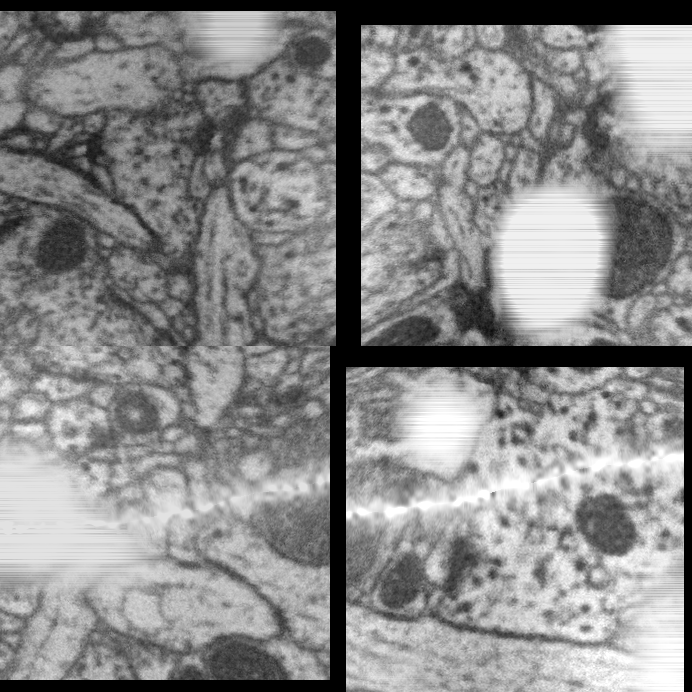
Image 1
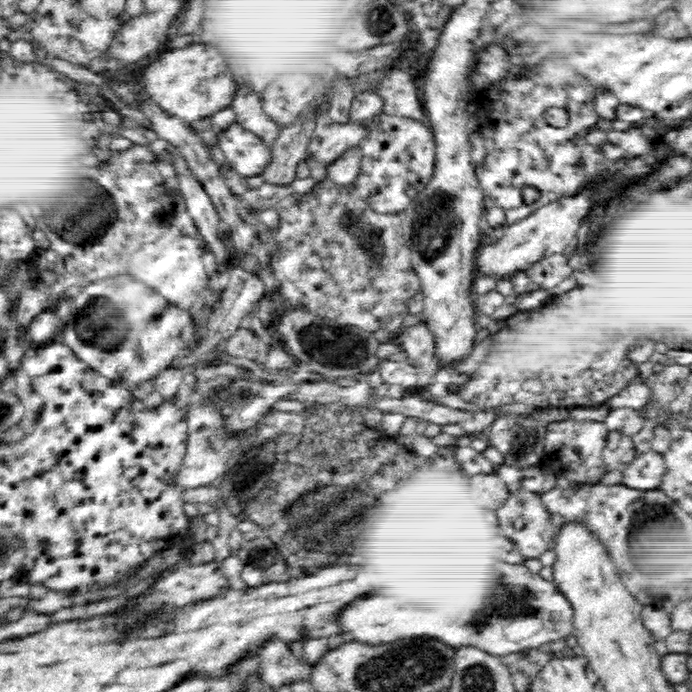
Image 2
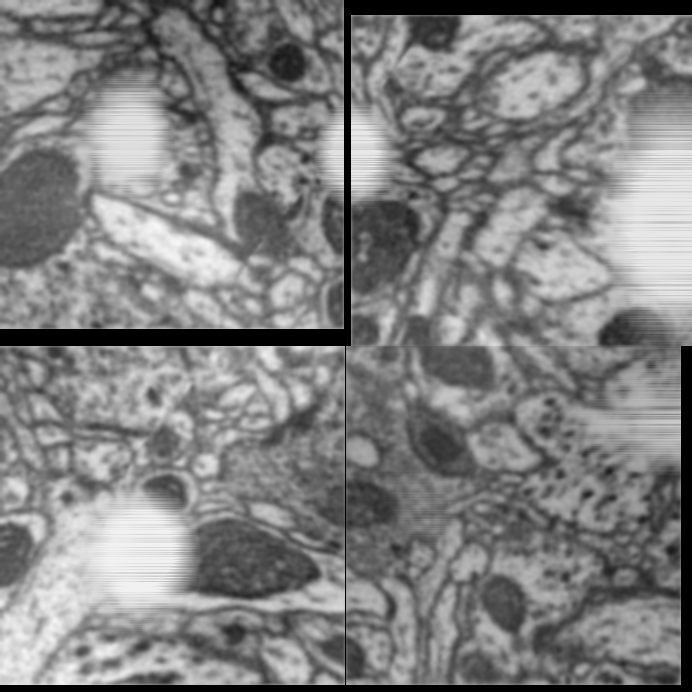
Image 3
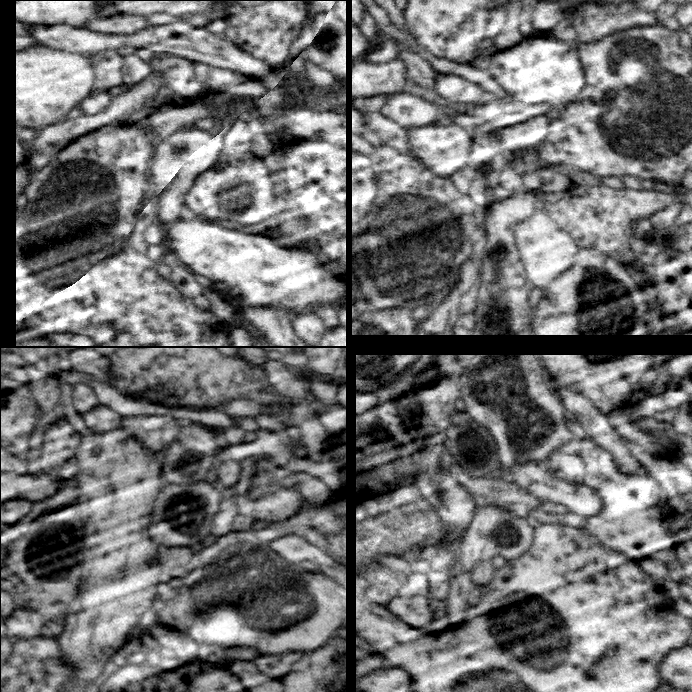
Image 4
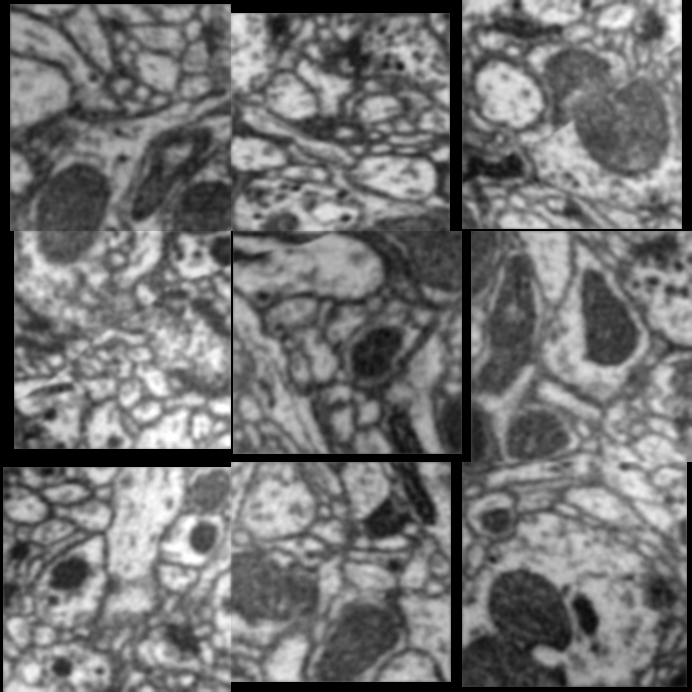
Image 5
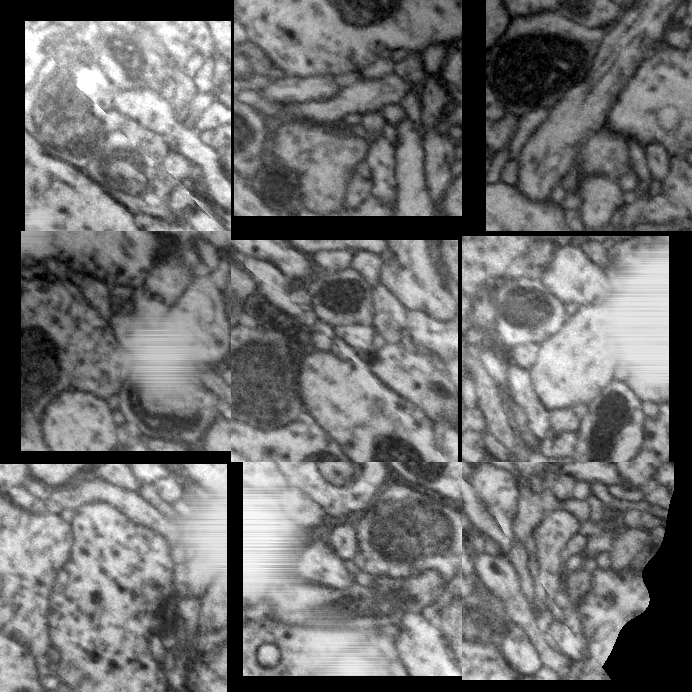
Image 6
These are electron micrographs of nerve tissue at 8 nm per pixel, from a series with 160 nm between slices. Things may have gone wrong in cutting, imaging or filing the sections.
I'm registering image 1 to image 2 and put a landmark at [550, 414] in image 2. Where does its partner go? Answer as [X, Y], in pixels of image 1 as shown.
[115, 395]

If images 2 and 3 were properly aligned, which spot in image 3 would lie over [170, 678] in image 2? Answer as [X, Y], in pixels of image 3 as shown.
[501, 646]

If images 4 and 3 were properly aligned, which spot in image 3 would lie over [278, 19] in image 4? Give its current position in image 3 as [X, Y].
[262, 26]

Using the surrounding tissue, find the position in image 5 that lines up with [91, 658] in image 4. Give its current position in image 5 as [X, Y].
[98, 666]

